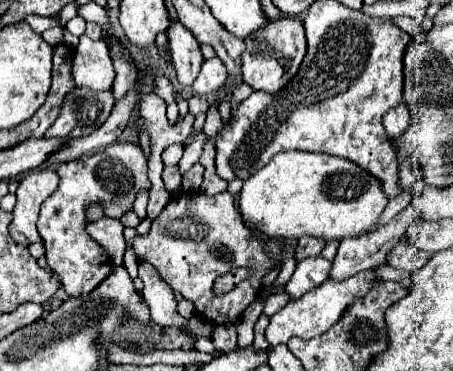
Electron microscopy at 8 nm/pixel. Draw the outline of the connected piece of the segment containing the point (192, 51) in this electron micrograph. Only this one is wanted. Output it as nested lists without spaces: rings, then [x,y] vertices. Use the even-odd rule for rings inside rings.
[[[180,20],[170,22],[166,36],[170,40],[172,62],[180,84],[192,86],[204,62],[204,56],[200,52],[200,42],[190,34],[190,30],[186,30],[186,26],[182,26]]]

